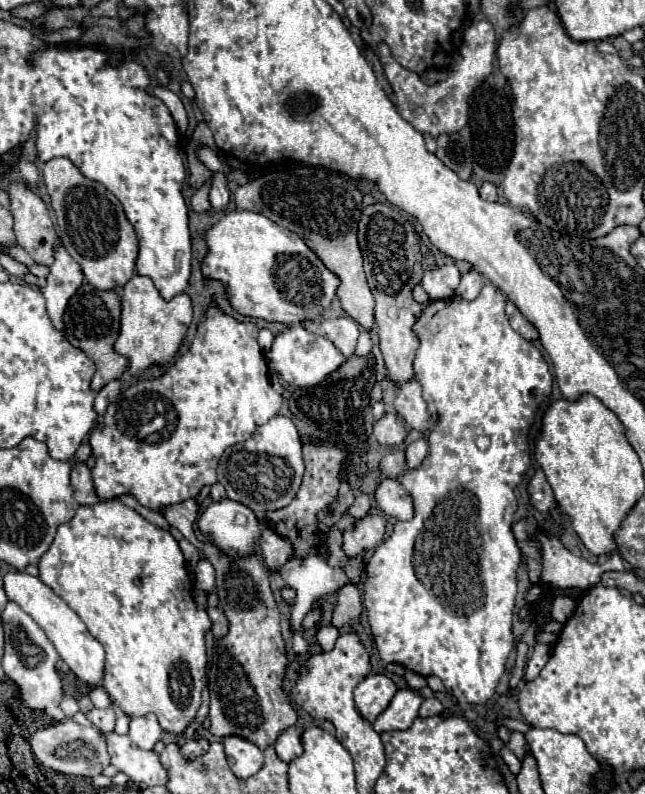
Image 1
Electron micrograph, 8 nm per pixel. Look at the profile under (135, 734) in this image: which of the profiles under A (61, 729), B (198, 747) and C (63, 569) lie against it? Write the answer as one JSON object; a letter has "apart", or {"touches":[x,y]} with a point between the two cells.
{"A":"apart","B":"apart","C":{"touches":[156,719]}}

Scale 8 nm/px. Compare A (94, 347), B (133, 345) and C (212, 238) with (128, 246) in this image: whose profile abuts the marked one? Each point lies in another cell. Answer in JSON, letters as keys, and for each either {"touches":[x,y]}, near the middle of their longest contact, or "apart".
{"A":{"touches":[98,288]},"B":{"touches":[128,280]},"C":"apart"}

